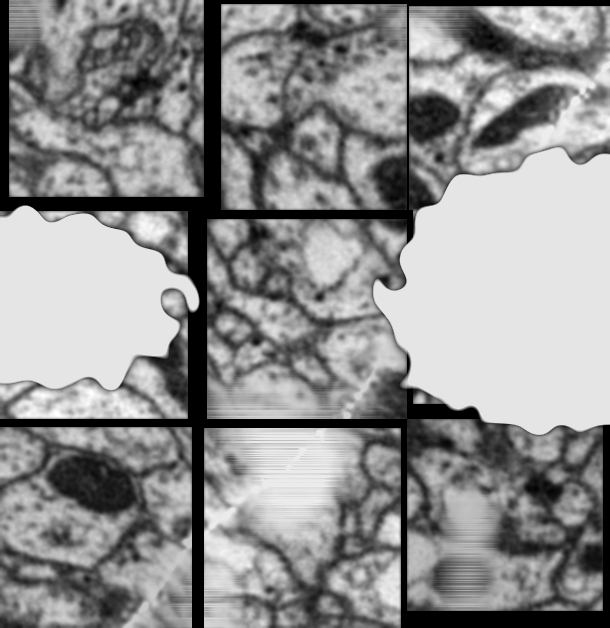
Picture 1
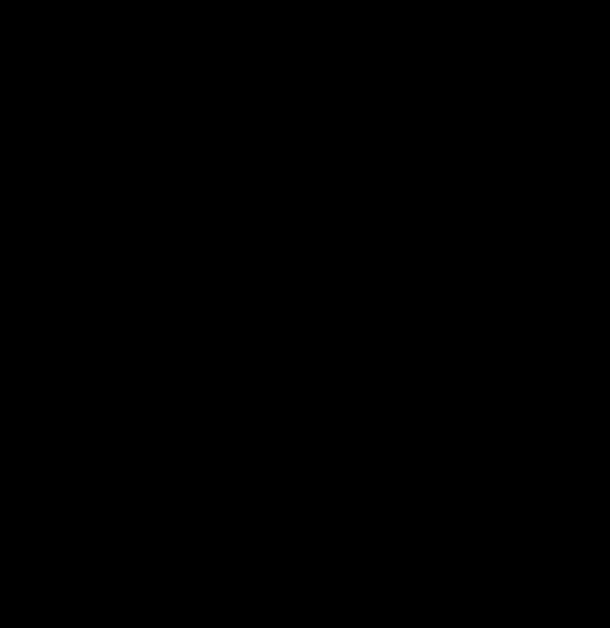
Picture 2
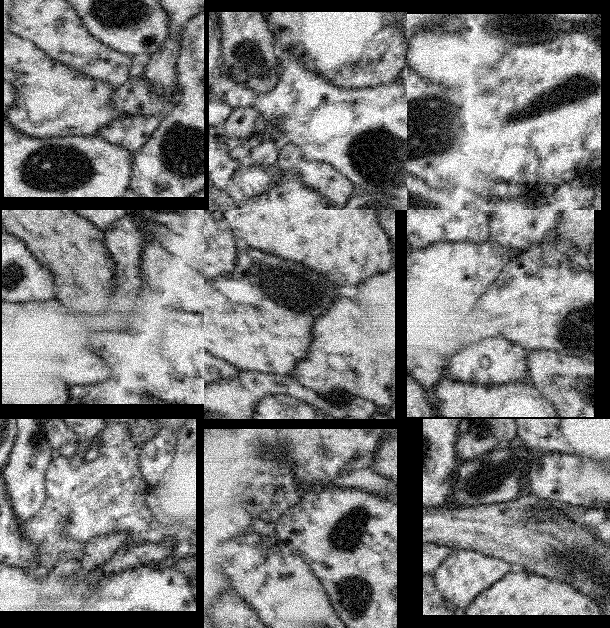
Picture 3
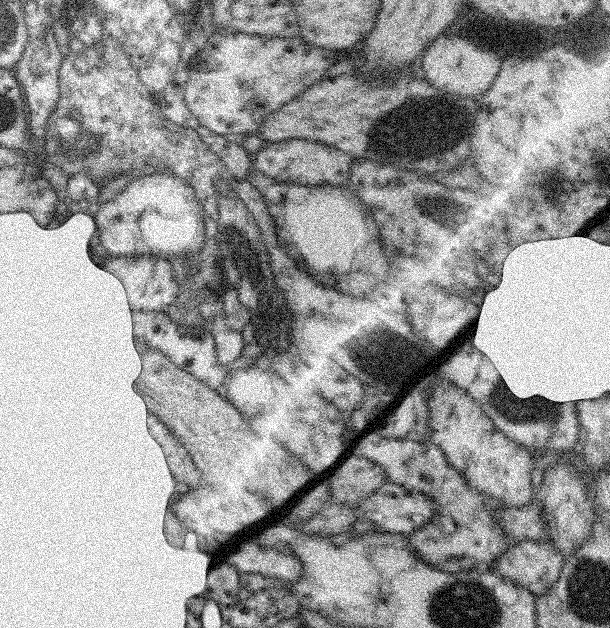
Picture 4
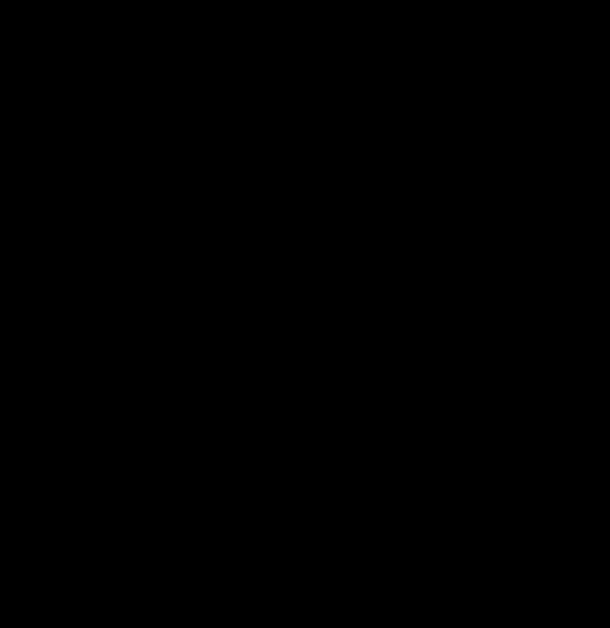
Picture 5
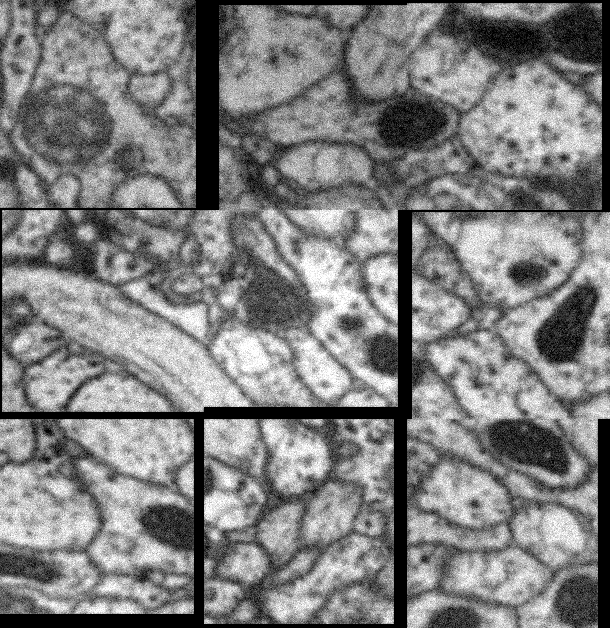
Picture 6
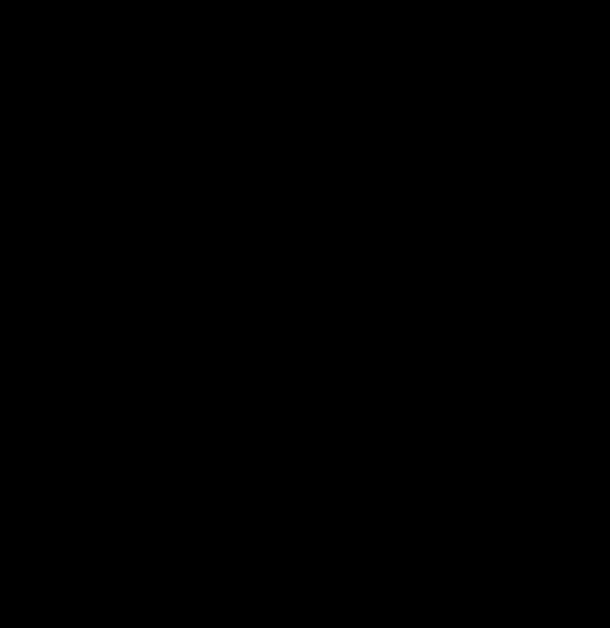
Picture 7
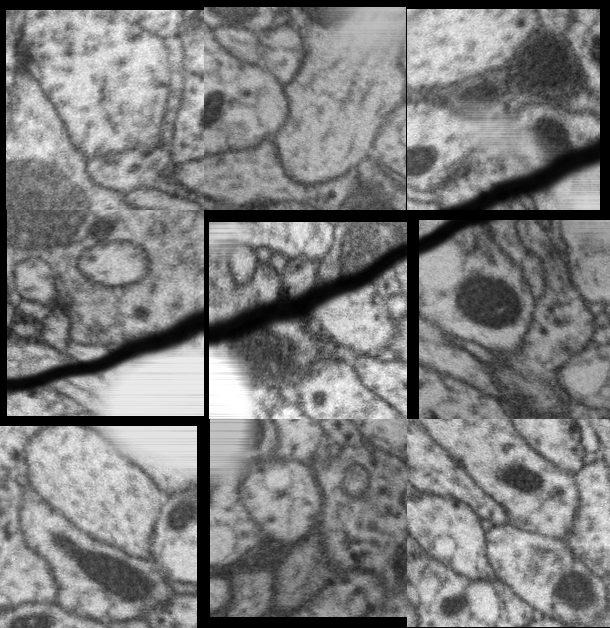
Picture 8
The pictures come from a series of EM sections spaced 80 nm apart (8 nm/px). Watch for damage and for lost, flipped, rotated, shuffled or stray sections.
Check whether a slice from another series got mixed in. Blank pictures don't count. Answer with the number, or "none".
none

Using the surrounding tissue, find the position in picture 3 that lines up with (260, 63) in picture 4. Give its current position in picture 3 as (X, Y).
(453, 266)

